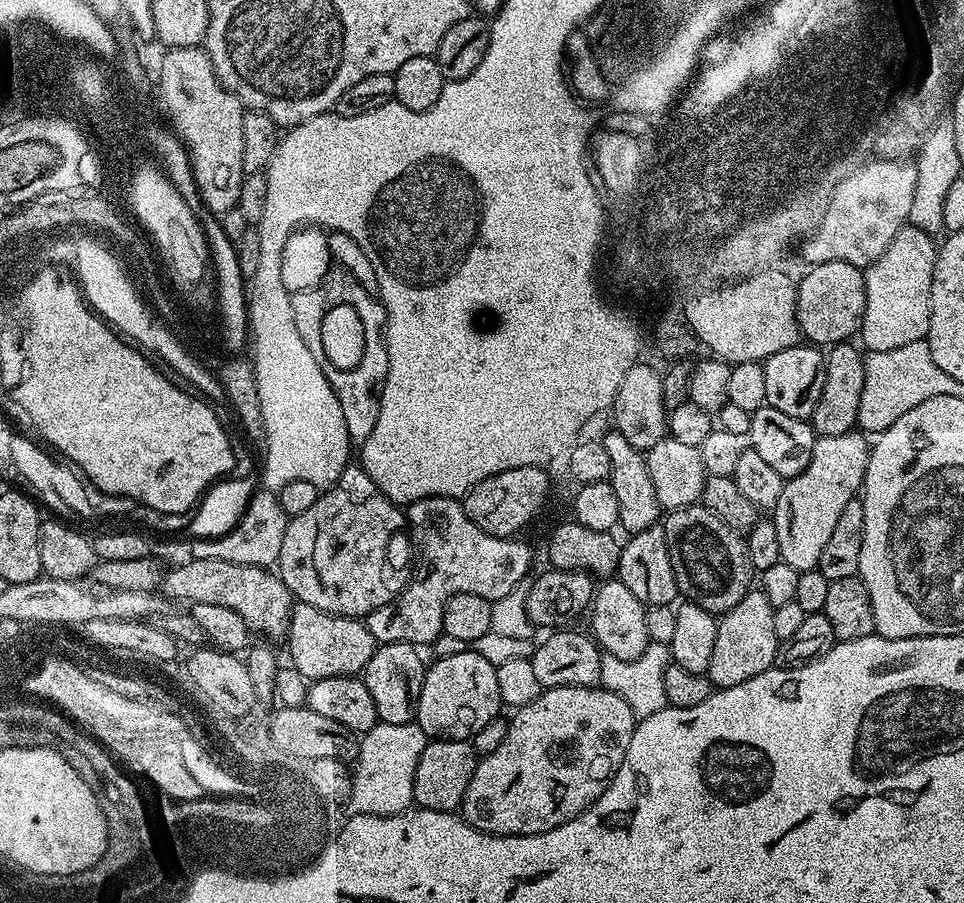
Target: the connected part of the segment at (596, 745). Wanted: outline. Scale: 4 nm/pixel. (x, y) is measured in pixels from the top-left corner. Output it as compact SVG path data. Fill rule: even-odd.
M562 686L561 688L545 688L534 702L515 709L508 720L506 738L502 738L502 746L477 763L474 774L470 778L470 786L466 786L466 794L462 805L462 815L470 826L480 832L489 832L492 836L529 836L542 834L562 826L582 814L594 801L610 786L618 766L622 766L622 758L626 758L626 746L630 746L630 738L634 734L638 723L635 714L626 706L626 702L618 694L614 694L606 687L583 688L582 686Z

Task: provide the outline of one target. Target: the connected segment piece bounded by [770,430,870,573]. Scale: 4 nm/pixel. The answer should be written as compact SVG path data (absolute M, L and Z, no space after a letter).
M860 430L817 436L814 454L810 454L810 466L785 483L782 494L778 494L776 507L770 512L770 519L778 530L778 550L783 563L794 566L800 573L813 571L819 565L822 549L838 523L838 514L842 514L861 491L869 451L869 437Z

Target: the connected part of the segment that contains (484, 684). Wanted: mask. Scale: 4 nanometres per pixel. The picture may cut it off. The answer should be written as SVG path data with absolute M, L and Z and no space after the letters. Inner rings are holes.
M465 650L433 659L427 665L414 723L429 738L471 741L486 722L501 715L501 712L496 665L474 650Z

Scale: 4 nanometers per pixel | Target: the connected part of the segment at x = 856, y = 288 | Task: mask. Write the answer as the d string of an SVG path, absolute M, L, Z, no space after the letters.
M822 262L807 271L796 286L796 320L803 339L816 346L851 341L859 333L866 314L864 272L850 262Z

